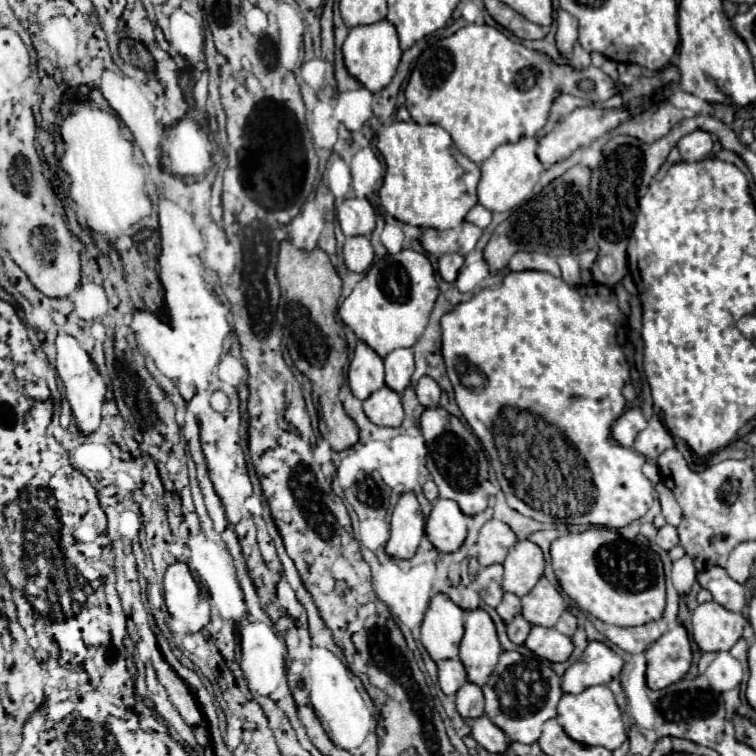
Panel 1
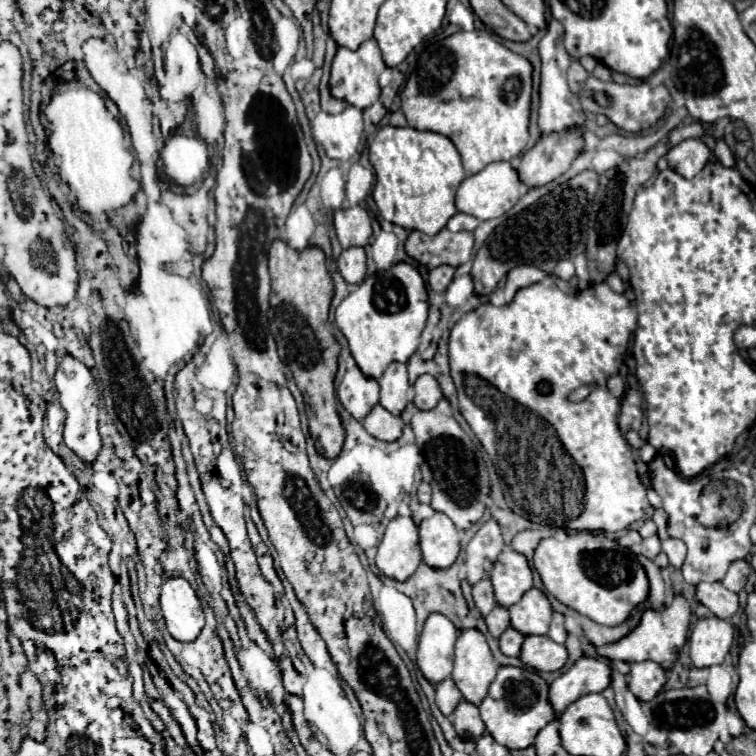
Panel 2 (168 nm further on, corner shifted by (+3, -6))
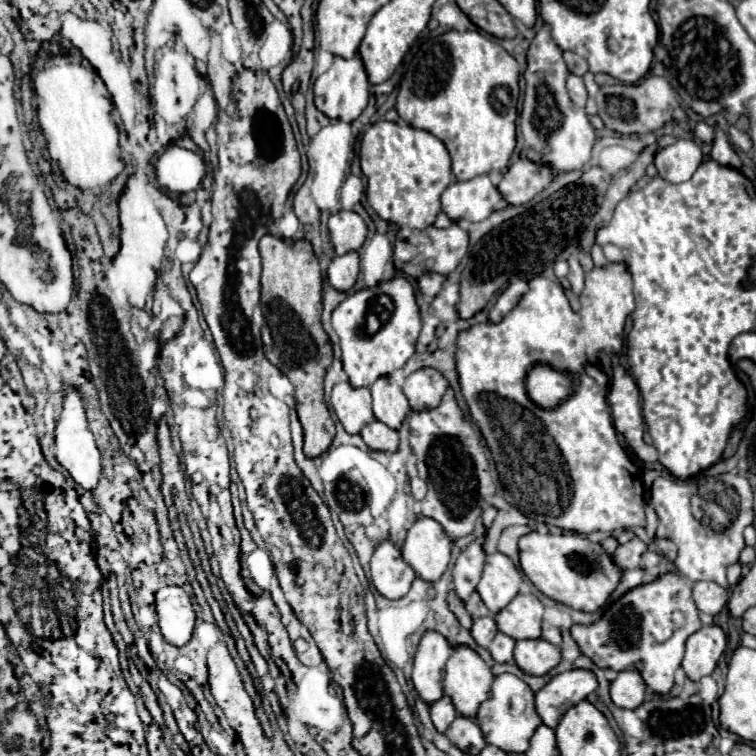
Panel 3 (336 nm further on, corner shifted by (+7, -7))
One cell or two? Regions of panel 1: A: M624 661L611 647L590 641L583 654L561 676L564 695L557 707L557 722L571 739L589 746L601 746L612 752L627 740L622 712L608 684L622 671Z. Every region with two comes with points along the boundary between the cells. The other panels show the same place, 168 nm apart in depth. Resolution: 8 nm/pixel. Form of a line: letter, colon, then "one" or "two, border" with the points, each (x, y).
A: two, border (607, 684), (595, 684), (586, 686), (576, 693), (564, 693)

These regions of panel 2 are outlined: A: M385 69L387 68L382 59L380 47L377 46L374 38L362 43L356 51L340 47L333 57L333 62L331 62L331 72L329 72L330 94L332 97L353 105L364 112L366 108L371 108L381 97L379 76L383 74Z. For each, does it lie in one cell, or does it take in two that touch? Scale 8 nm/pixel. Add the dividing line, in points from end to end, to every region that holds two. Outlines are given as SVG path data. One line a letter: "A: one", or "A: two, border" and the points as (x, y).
A: one

